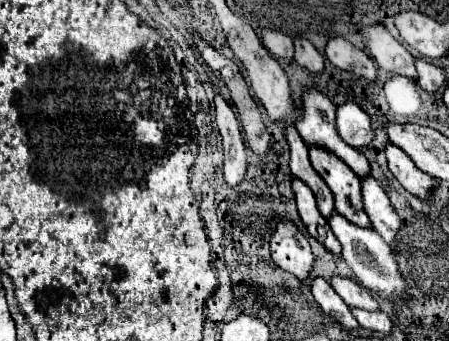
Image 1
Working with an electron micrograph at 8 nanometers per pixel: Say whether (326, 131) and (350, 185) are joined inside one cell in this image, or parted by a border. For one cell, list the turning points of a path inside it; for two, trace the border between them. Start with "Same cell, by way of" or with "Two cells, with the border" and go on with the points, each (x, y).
Two cells, with the border (308, 147), (314, 145), (314, 147), (327, 150), (328, 153), (333, 153), (339, 160), (343, 161), (343, 164), (346, 164), (361, 178)

